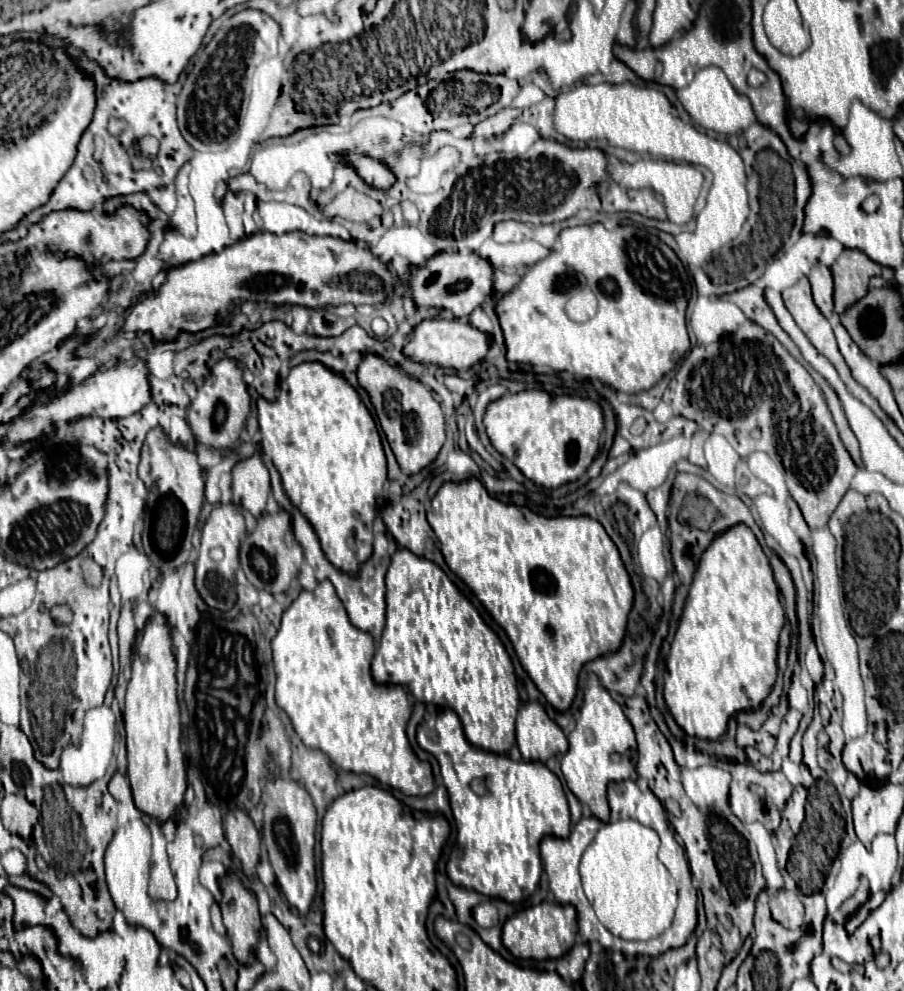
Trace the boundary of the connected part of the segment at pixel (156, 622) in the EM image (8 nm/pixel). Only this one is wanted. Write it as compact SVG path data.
M156 612L136 646L138 656L132 660L132 676L124 698L126 724L127 777L132 786L138 810L150 814L158 822L174 818L182 806L186 792L186 766L182 754L180 706L176 696L176 654L172 644L172 628L166 618Z

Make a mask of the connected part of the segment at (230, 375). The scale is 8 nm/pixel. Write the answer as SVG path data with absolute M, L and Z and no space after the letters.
M222 358L212 366L210 376L198 390L198 396L190 404L186 420L194 432L196 442L202 442L216 450L228 450L238 442L240 430L248 414L250 414L250 394L242 378L242 366L234 358Z

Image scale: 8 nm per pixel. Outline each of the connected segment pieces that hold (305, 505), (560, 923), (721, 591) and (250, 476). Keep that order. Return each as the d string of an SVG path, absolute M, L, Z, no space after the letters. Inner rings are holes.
M302 362L298 366L294 366L288 374L288 378L282 382L280 386L280 394L276 400L266 400L266 398L258 398L258 422L260 422L260 434L262 434L262 452L266 456L272 458L274 466L278 468L280 476L282 476L282 486L286 490L286 494L290 496L290 500L294 502L294 506L300 508L300 512L308 518L308 522L314 526L316 534L318 534L318 540L322 544L322 550L326 554L326 558L338 568L338 570L344 570L344 572L350 572L350 574L356 574L358 572L358 566L360 562L364 562L370 554L372 554L372 522L376 518L376 500L378 496L382 494L382 488L384 488L384 482L386 482L386 456L384 456L384 448L382 448L382 442L380 442L380 434L376 430L376 422L374 418L370 416L364 400L360 398L360 394L350 386L350 382L340 374L340 372L334 372L330 370L328 366L324 366L322 362Z
M542 902L538 906L520 910L514 916L510 916L502 926L502 942L516 958L546 960L564 956L572 948L576 932L578 932L578 918L574 906Z
M732 526L726 534L718 534L718 538L714 538L714 542L706 548L706 554L702 554L702 562L698 562L664 674L666 706L688 736L716 740L726 732L732 714L738 710L758 708L758 704L768 696L778 674L774 650L778 648L782 626L784 612L778 600L778 586L768 558L752 530L748 526Z
M252 454L246 460L240 460L232 470L232 502L244 510L250 510L254 516L260 516L266 508L266 498L270 492L270 474L260 454Z

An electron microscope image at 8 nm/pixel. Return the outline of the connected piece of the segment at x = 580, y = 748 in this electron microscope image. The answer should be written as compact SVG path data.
M588 674L588 686L584 692L580 718L576 722L576 728L570 732L568 742L570 742L570 750L562 758L564 780L568 788L576 794L576 798L582 804L590 806L592 814L598 820L608 822L610 818L610 806L608 806L608 796L606 796L608 784L628 780L630 774L634 772L634 766L630 764L630 760L624 758L620 762L612 762L610 754L624 752L628 746L636 746L636 738L634 738L632 724L624 716L620 704L610 696L610 692L602 686L602 682L598 682L596 674Z

